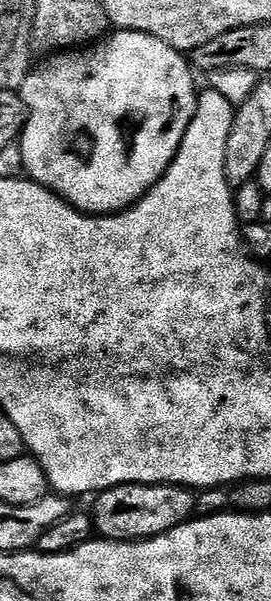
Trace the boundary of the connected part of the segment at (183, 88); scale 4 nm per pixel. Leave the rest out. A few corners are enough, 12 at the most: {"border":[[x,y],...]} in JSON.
{"border":[[119,30],[20,87],[25,177],[83,214],[166,175],[195,71]]}

